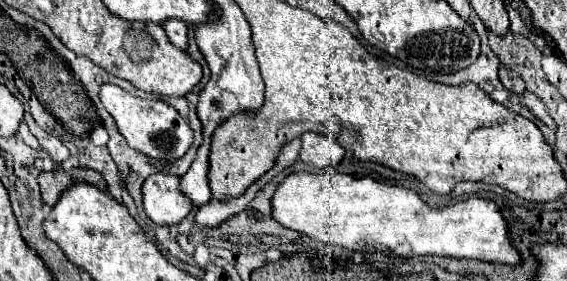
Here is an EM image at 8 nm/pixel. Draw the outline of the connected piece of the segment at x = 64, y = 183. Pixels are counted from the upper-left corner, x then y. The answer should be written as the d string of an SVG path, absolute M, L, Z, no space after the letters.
M75 168L75 170L71 170L71 172L65 172L65 170L43 172L43 174L39 174L39 186L41 186L43 202L49 204L49 206L55 206L55 204L59 202L61 194L63 194L69 186L79 184L79 182L95 184L99 190L107 190L107 182L105 182L101 176L89 180L89 178L87 178L87 170L83 170L83 168Z

